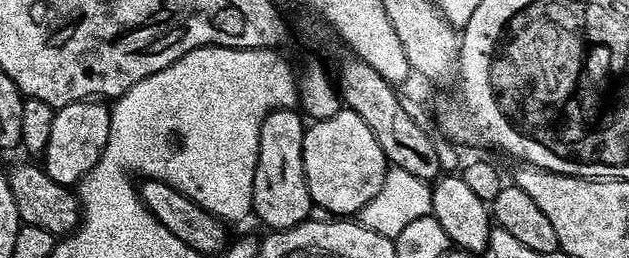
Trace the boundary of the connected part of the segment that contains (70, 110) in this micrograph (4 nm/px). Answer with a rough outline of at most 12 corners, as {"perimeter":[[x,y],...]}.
{"perimeter":[[100,100],[59,107],[42,155],[69,188],[98,164],[111,109]]}

